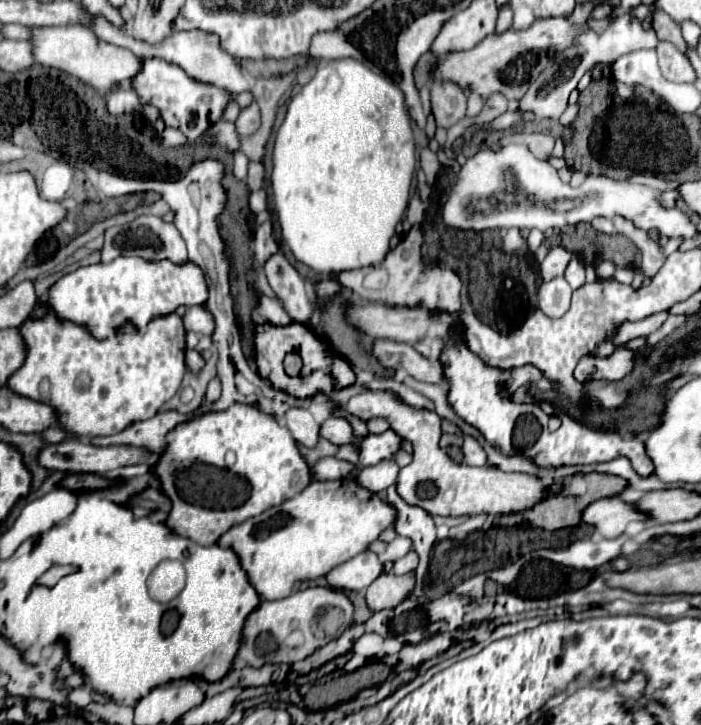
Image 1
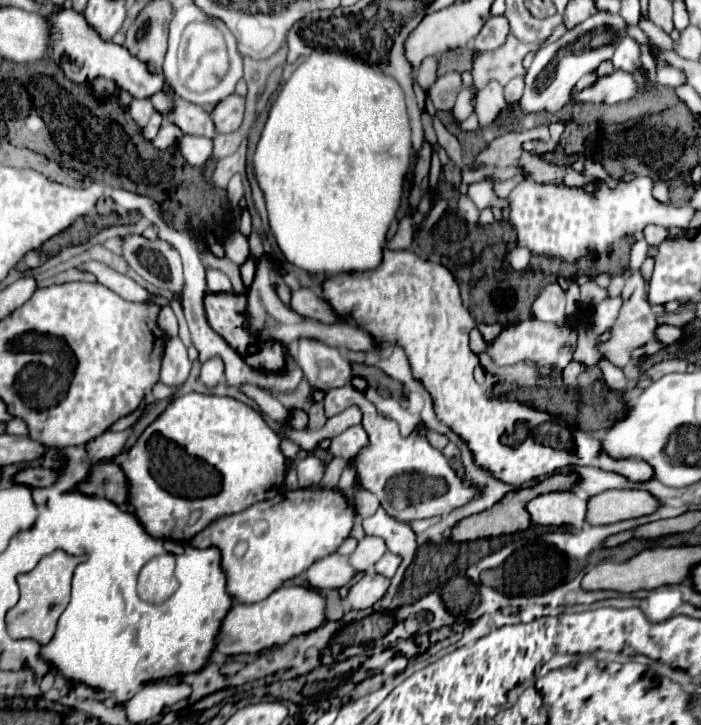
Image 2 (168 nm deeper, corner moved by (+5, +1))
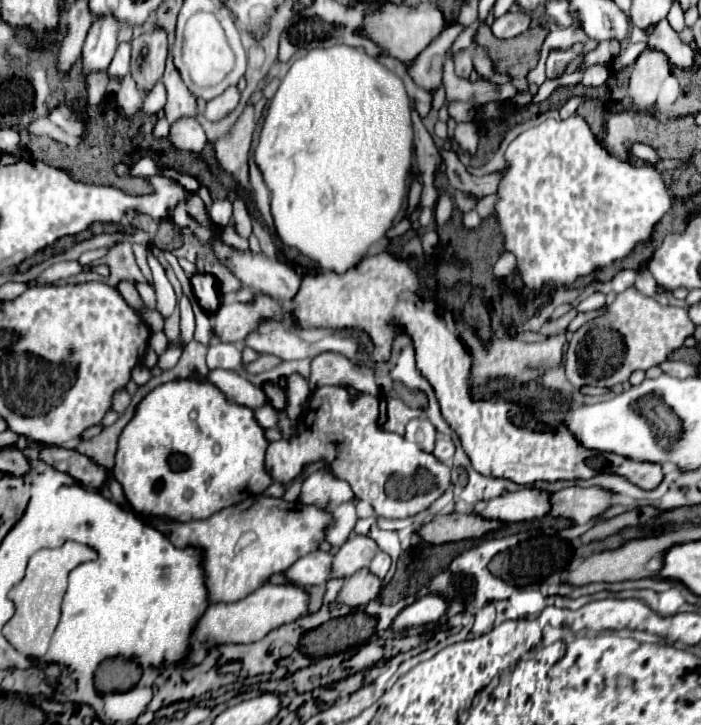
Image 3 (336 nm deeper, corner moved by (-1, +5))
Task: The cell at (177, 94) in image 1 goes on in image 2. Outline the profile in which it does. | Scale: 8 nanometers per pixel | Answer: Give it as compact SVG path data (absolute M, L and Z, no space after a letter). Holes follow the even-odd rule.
M62 8L58 14L54 14L50 18L50 22L52 22L52 30L54 30L52 42L50 42L54 58L60 62L64 74L70 80L84 84L96 76L104 76L104 78L114 80L118 88L130 92L134 98L150 98L156 94L156 88L164 90L166 94L174 92L172 86L168 84L168 80L164 78L164 74L150 72L148 64L138 60L136 56L132 56L126 46L102 40L100 34L86 22L84 14L76 12L76 10Z

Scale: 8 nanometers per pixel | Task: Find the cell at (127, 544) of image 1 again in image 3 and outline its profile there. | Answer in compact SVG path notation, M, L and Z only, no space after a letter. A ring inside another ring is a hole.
M80 484L32 494L22 518L8 532L14 536L14 544L26 552L26 556L30 556L30 552L38 552L40 548L62 546L66 540L86 544L98 552L98 560L80 564L69 574L68 588L62 602L62 618L44 656L46 662L66 666L70 672L94 674L94 668L98 668L106 656L130 656L132 660L138 660L142 668L150 668L176 664L188 654L190 628L194 628L194 620L202 616L202 608L208 606L200 550L180 550L172 546L162 532L138 520L134 512L106 500L100 492L84 490Z

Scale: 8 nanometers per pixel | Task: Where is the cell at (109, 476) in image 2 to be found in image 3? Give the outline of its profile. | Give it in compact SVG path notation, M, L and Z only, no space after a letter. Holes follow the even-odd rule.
M38 446L38 458L42 462L54 466L56 470L70 474L80 484L88 484L94 488L104 486L106 478L110 476L110 470L106 470L104 466L92 462L90 458L86 458L74 450L56 448L56 446Z

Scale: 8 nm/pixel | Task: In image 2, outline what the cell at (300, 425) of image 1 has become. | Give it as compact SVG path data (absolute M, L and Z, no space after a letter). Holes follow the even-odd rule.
M244 386L244 388L240 388L246 396L250 396L250 398L254 398L256 402L258 402L258 406L262 408L262 412L266 414L266 416L270 416L272 420L276 420L276 422L288 422L290 418L292 418L292 414L288 412L288 408L284 408L270 392L264 392L262 388L252 388L252 386Z

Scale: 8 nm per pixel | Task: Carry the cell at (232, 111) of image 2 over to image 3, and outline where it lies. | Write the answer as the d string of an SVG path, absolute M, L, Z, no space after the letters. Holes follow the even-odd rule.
M230 86L226 88L220 96L212 98L208 104L206 104L206 112L204 116L208 120L220 120L222 116L226 116L230 110L234 110L234 106L238 104L240 100L240 90L236 86Z

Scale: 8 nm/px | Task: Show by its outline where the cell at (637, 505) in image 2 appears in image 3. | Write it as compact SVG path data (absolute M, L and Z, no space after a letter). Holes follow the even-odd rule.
M570 486L562 488L558 492L550 494L550 516L564 516L574 520L576 524L586 524L594 516L602 514L610 504L610 492L592 486L592 488L580 488Z

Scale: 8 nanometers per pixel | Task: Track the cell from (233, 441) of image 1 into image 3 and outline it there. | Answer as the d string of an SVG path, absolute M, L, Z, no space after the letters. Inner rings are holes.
M178 378L150 390L136 406L132 420L118 436L112 476L122 484L130 506L142 516L168 516L178 522L200 520L246 498L258 496L272 484L272 476L264 468L266 444L264 430L254 424L250 408L226 402L222 392L208 382Z

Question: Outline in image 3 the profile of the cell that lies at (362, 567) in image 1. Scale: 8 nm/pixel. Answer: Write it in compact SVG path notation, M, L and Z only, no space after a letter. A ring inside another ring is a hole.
M320 550L310 552L310 554L298 558L284 572L284 576L300 588L322 584L330 578L330 560L332 560L332 556L328 552L320 552Z

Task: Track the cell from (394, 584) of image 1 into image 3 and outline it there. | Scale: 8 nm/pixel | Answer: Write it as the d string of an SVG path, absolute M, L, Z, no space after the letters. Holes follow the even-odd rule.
M360 568L354 576L350 576L344 582L338 598L350 608L366 606L370 600L374 600L378 596L380 586L382 586L382 582L378 576L374 576L368 568Z

